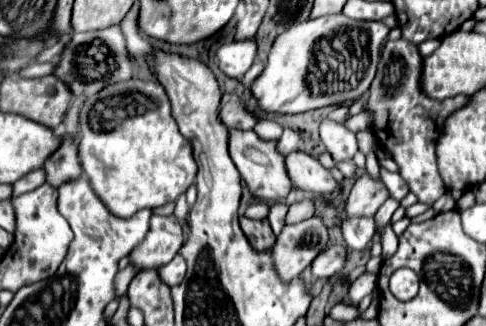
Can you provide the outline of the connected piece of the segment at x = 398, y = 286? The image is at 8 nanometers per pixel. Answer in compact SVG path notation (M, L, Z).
M410 268L396 270L389 280L389 289L400 301L409 301L418 294L418 276Z

